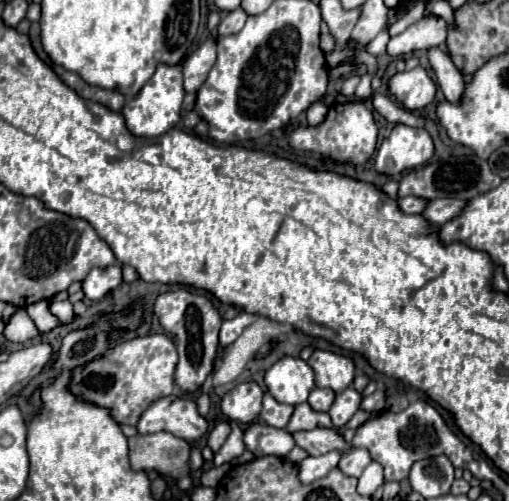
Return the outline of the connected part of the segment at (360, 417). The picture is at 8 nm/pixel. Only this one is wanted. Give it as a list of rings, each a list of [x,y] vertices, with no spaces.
[[[359,409],[352,419],[344,425],[344,427],[340,428],[338,431],[340,434],[344,435],[346,429],[355,429],[358,428],[360,425],[362,425],[364,422],[366,422],[370,417],[370,413],[365,412],[361,409]]]

